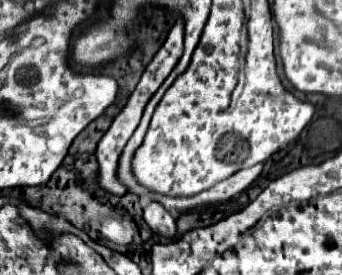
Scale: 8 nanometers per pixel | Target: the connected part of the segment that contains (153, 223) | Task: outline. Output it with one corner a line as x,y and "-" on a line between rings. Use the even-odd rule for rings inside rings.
149,203
143,209
143,219
147,221
147,225
165,237
173,237
175,235
175,219
171,217
171,213
167,209
161,209
159,203

